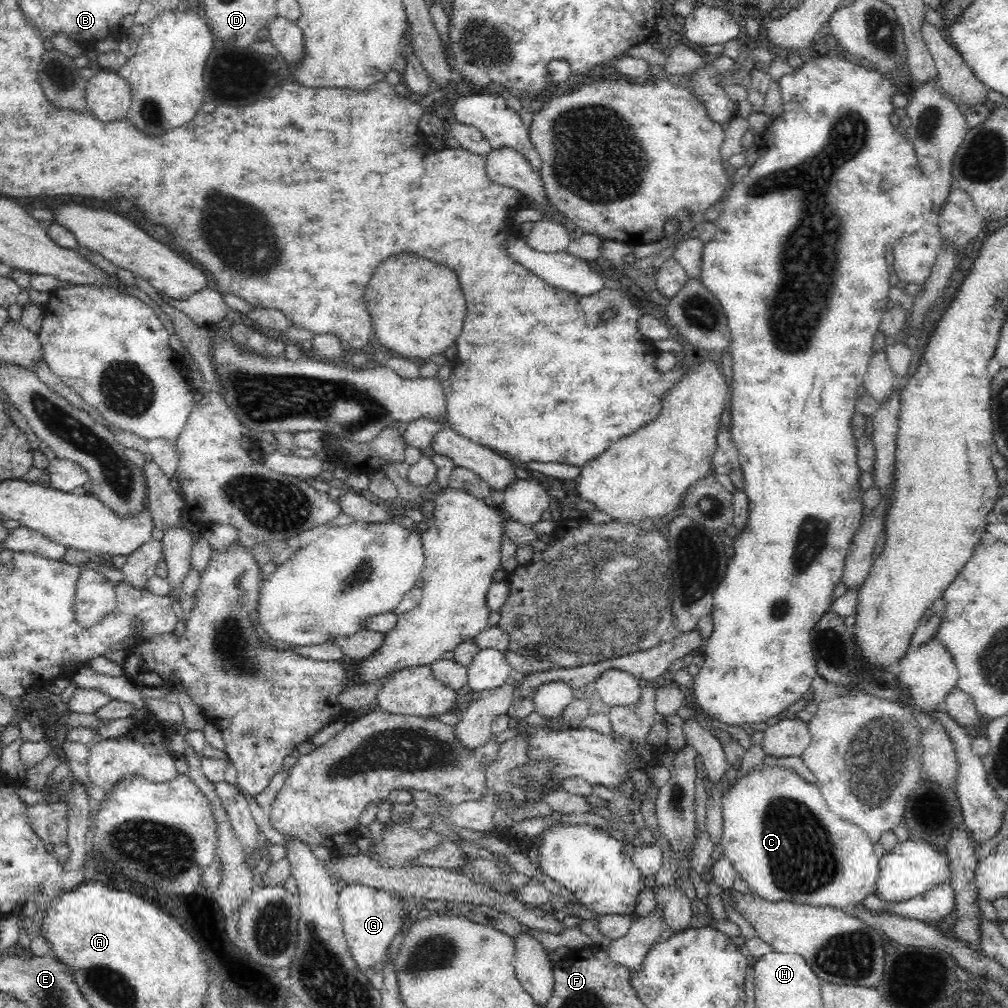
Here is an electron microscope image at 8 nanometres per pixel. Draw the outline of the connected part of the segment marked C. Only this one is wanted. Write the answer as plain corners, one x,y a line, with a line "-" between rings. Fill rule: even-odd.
766,766
752,770
750,776
738,780
738,784
728,790
721,815
722,853
734,866
735,872
748,880
753,892
767,901
790,899
813,906
848,910
862,902
875,888
879,859
874,854
870,837
853,822
834,814
816,784
808,783
792,770

